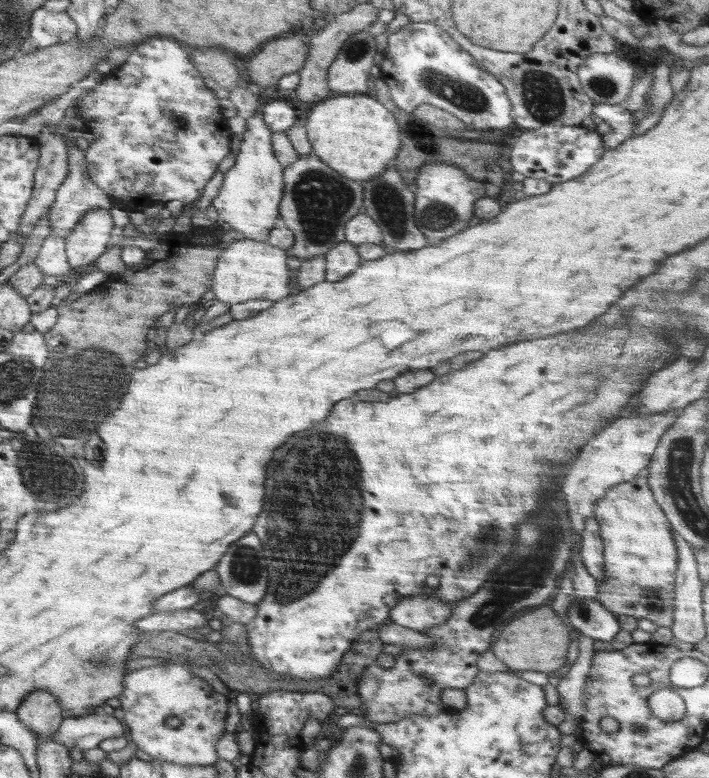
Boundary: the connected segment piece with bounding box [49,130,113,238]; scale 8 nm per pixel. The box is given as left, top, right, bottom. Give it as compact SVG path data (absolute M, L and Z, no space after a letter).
M69 130L66 136L68 143L68 154L69 154L69 166L70 174L66 177L64 183L58 187L56 199L49 208L50 212L50 234L52 236L64 236L69 235L78 221L84 217L86 211L90 211L96 208L108 209L112 208L112 197L102 190L98 185L94 184L90 177L88 177L88 167L86 167L86 159L84 159L84 151L76 145L75 137L76 133Z

